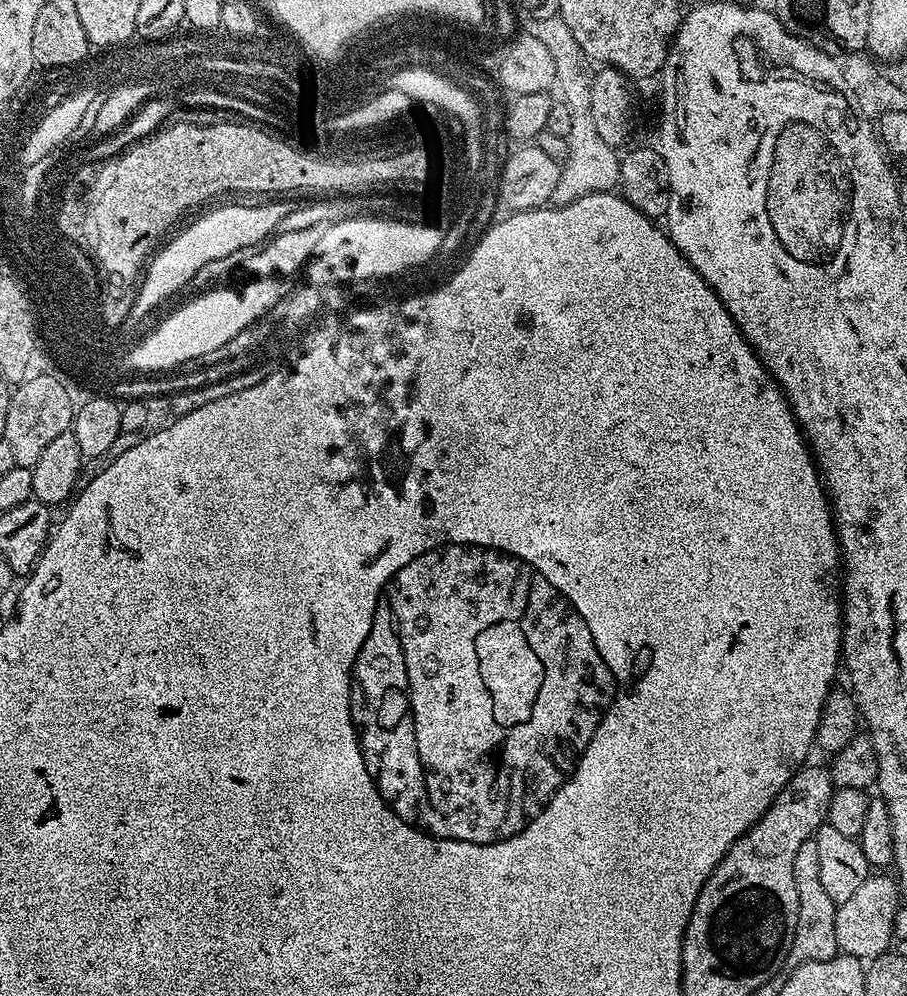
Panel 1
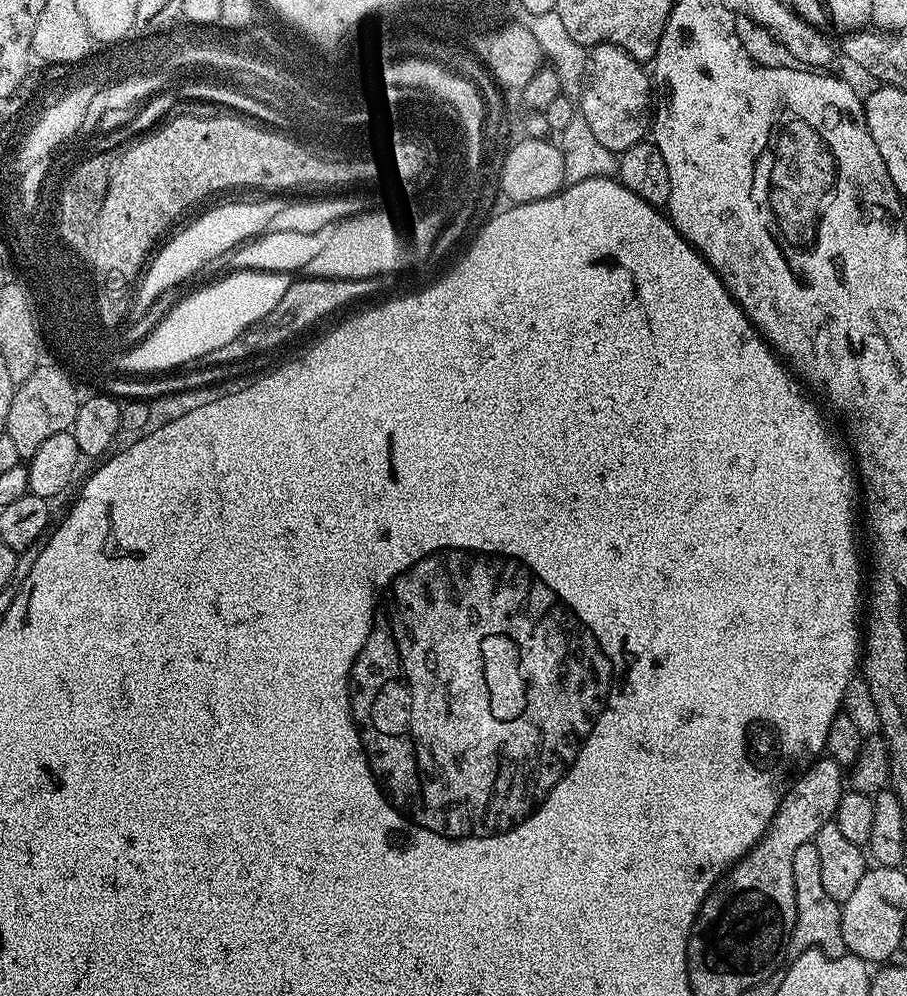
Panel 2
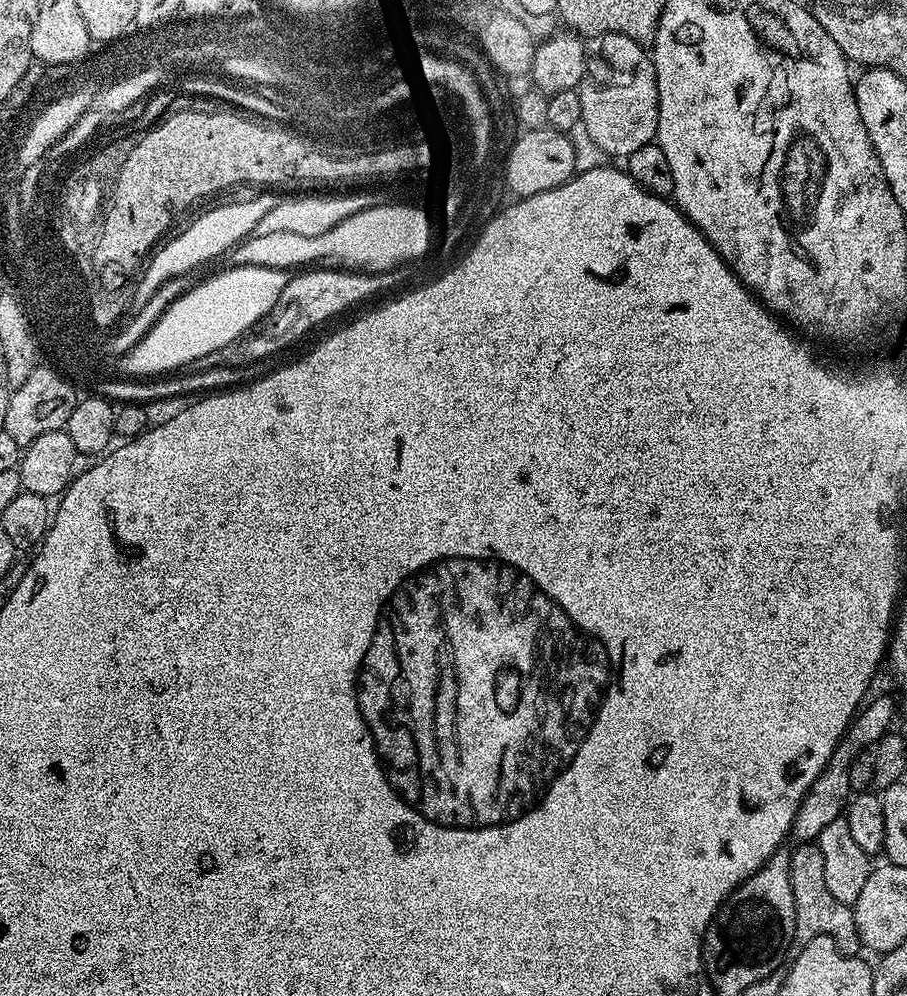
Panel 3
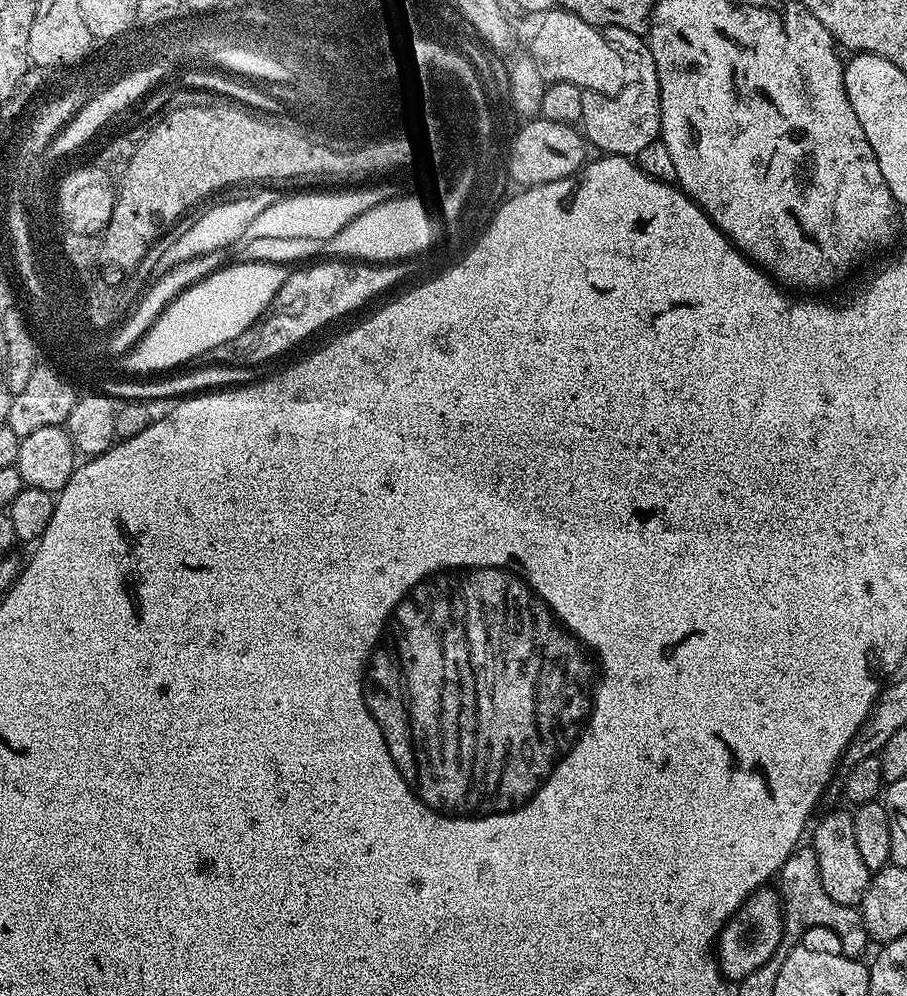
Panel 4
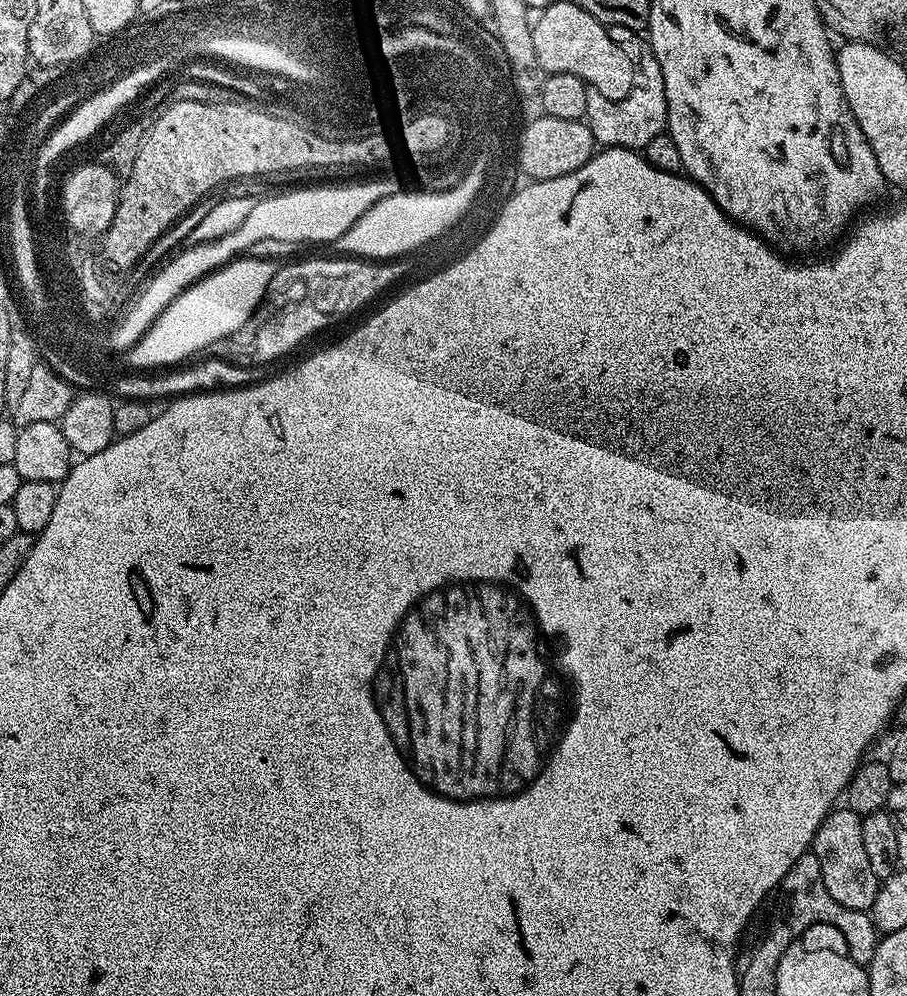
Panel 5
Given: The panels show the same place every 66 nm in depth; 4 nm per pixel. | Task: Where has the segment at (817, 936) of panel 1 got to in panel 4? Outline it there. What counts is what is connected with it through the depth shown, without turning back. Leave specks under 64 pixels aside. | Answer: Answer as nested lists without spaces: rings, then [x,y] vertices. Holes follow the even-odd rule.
[[[810,846],[797,847],[796,851],[786,858],[778,873],[778,891],[784,905],[784,930],[789,941],[802,938],[804,932],[811,928],[829,928],[838,934],[840,951],[845,956],[863,957],[870,945],[870,937],[866,930],[866,922],[859,907],[842,902],[834,902],[830,894],[822,887],[822,874],[818,874],[818,858]]]

